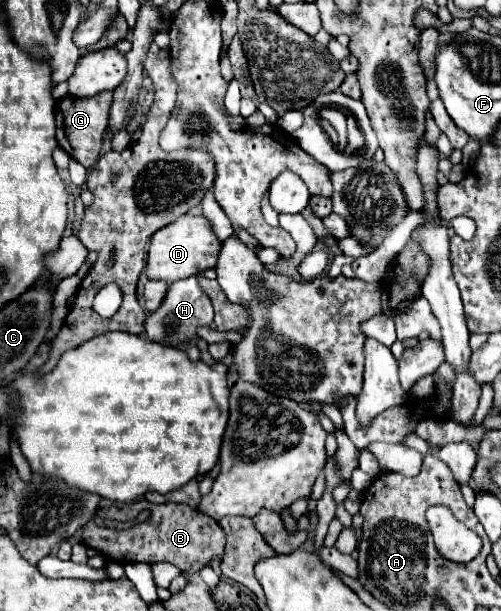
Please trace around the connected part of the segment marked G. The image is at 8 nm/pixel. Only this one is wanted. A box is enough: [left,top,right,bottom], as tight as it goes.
[56,93,112,169]

